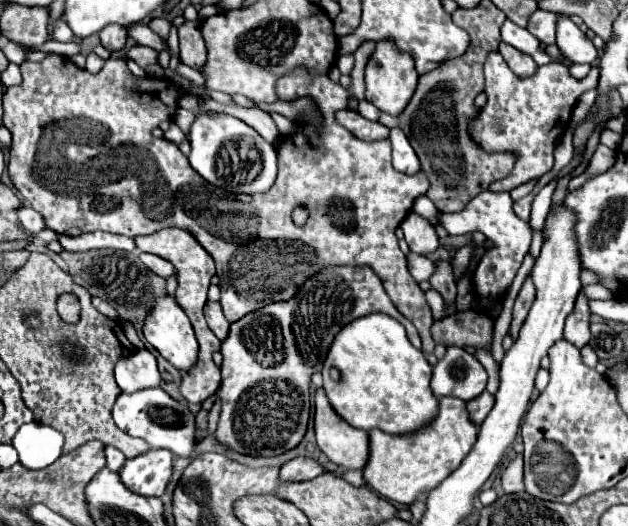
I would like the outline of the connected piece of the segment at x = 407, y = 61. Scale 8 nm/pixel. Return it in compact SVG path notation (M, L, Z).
M379 41L367 63L367 69L365 69L365 85L367 85L365 99L371 101L375 107L379 107L383 113L401 115L401 111L407 107L409 99L413 97L417 79L419 79L419 75L415 71L413 59L407 53L397 51L397 47L391 41Z

